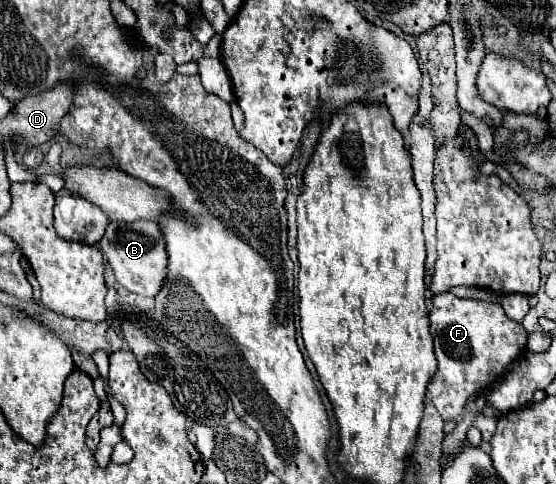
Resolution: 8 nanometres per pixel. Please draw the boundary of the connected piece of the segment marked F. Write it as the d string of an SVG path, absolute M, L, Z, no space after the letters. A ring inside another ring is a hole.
M440 293L432 297L432 311L430 311L430 331L434 335L434 353L438 359L438 371L428 385L428 395L438 409L444 423L454 421L456 425L464 419L466 403L470 395L486 393L492 383L502 377L502 373L520 357L526 349L526 331L520 323L510 321L504 309L496 303L476 301L476 299L458 299L452 293Z

